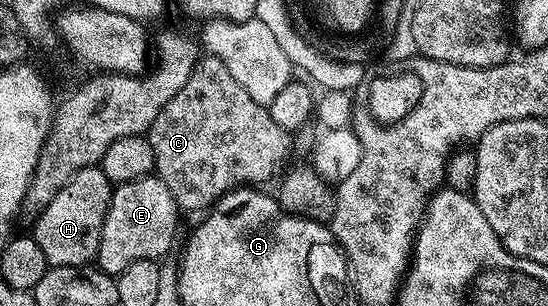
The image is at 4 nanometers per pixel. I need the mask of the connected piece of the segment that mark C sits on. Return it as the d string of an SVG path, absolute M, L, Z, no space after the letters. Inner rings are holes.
M210 54L198 58L191 77L187 77L187 85L159 109L159 117L150 125L147 138L153 150L155 174L171 189L171 197L182 212L205 213L229 191L246 185L265 185L261 183L278 174L277 166L284 159L289 143L291 147L290 132L275 125L268 106L255 101L255 97L231 77L227 65Z

